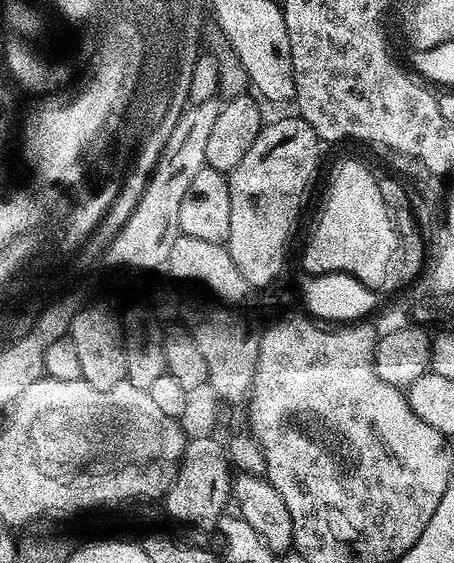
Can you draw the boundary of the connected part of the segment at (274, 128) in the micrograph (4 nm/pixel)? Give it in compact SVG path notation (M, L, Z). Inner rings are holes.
M299 115L280 117L277 121L269 120L261 129L258 139L250 146L250 151L242 158L242 163L227 174L230 191L230 235L226 248L234 267L242 271L242 279L251 285L253 290L264 289L284 269L284 260L288 257L288 240L296 229L296 220L300 217L300 208L304 205L304 196L308 193L308 184L320 165L320 148L322 142L316 136L314 127L306 123Z

